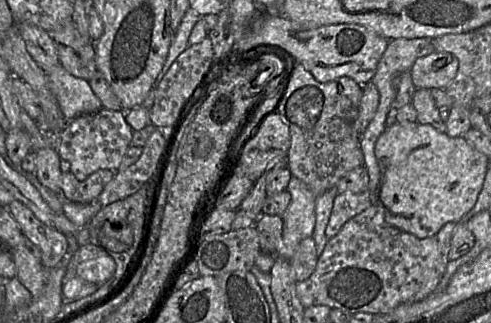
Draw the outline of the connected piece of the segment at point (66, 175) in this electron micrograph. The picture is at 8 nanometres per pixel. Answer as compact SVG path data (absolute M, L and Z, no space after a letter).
M62 160L61 168L60 194L66 200L82 203L95 200L115 173L111 169L99 169L81 181L70 171L67 161Z

